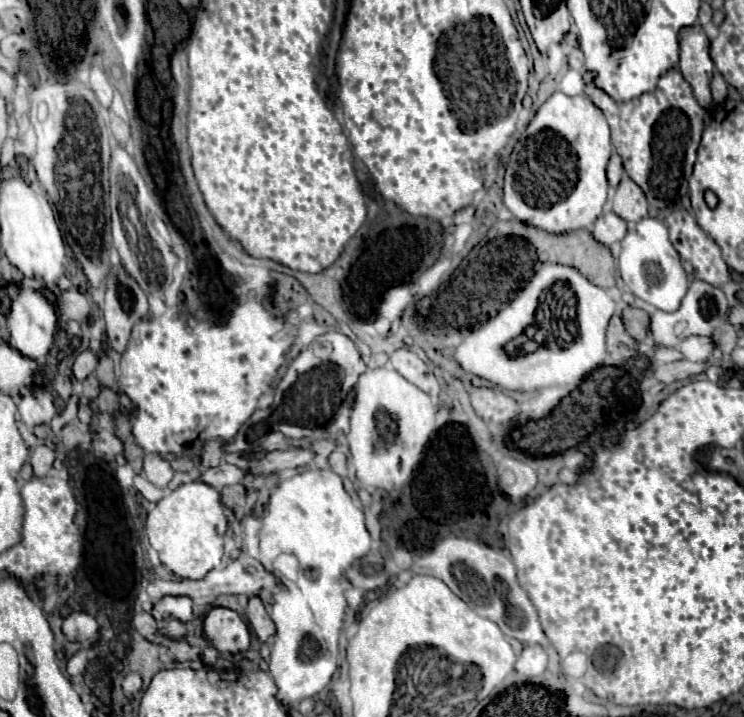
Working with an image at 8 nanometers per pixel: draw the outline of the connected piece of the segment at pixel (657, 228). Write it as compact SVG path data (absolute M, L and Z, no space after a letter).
M643 218L641 222L637 222L621 242L619 272L623 282L637 298L649 302L657 310L673 312L677 310L677 306L681 306L681 298L687 294L689 276L685 274L681 258L669 242L667 232L667 226L663 222L657 222L657 218Z

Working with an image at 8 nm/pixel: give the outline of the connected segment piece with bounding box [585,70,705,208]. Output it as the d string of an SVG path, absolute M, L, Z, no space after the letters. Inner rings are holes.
M669 70L667 74L661 76L655 92L643 94L625 104L615 104L605 92L595 88L591 80L593 80L593 74L587 72L585 74L585 82L587 82L585 94L603 110L603 114L611 126L611 142L613 142L615 150L619 152L619 156L623 158L623 166L629 172L629 176L643 188L649 206L665 208L665 206L673 204L675 200L679 200L681 196L685 196L687 186L689 186L689 174L693 172L693 164L697 160L697 146L699 146L701 134L705 130L705 112L697 104L695 96L691 92L691 86L685 82L681 72Z

